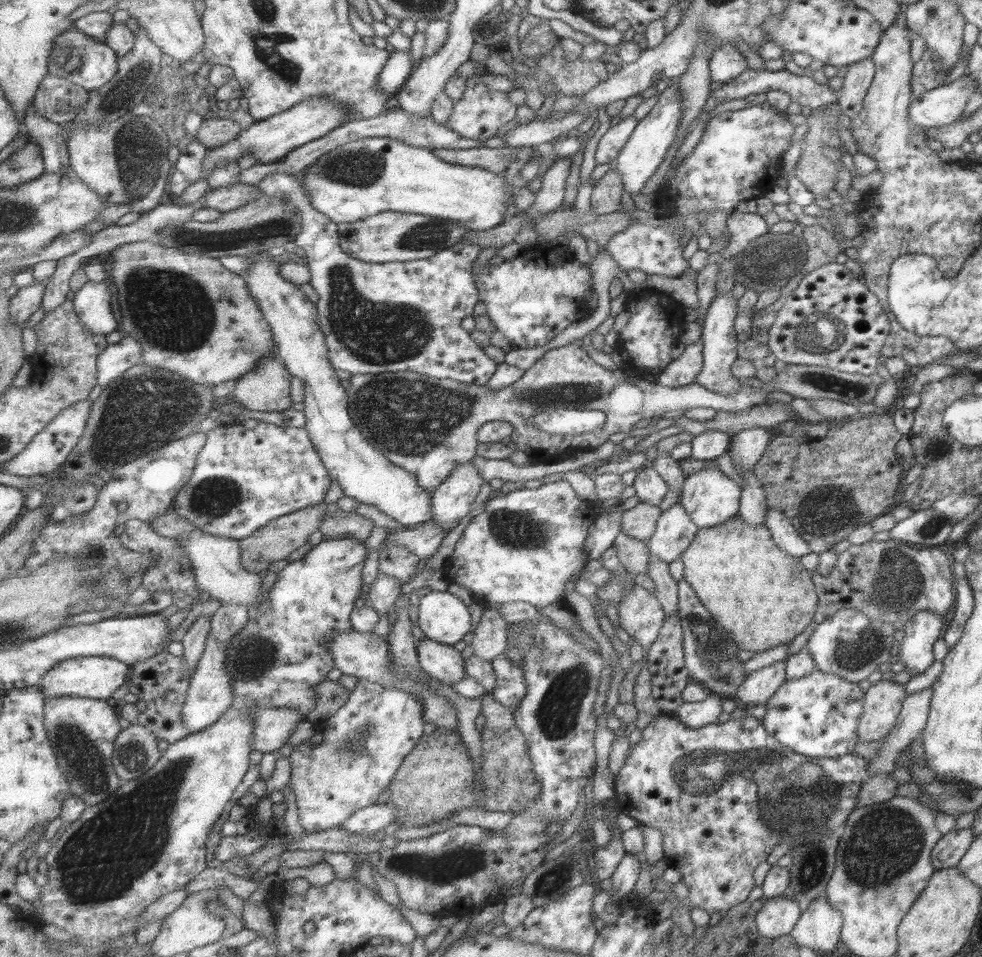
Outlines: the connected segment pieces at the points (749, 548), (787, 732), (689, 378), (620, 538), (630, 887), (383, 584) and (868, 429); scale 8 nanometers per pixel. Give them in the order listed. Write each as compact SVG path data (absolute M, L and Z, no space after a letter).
M740 514L718 526L699 528L691 545L681 554L685 564L683 576L695 590L702 604L718 625L740 646L740 649L764 652L778 644L790 644L815 620L819 603L811 572L800 564L799 557L780 550L766 524L750 526Z
M816 670L803 678L786 680L765 705L768 712L761 722L778 743L797 754L817 759L845 756L853 753L859 742L857 728L864 698L865 692L858 683Z
M702 339L692 345L686 345L686 350L682 352L682 355L674 359L654 382L668 387L692 384L695 381L695 376L700 373L702 365L704 365L702 350Z
M620 532L613 542L613 547L617 550L617 556L624 568L633 576L648 572L648 560L652 554L646 541Z
M625 852L624 858L611 876L612 889L609 894L614 902L621 904L626 896L634 891L640 871L641 864L636 854Z
M380 572L371 586L369 598L373 602L373 606L378 609L378 612L384 616L384 614L390 614L392 610L396 611L396 604L401 596L400 594L402 594L404 581Z
M890 411L870 414L844 426L832 424L826 436L804 444L802 436L776 433L756 462L753 474L767 494L767 506L782 510L798 534L809 544L811 552L819 555L831 550L856 528L871 523L877 516L889 512L898 504L904 504L901 482L905 480L908 467L895 450L902 435L896 429Z

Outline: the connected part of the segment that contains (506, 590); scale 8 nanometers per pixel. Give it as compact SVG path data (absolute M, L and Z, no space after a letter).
M567 481L550 482L550 484L545 484L536 490L532 490L532 488L530 490L518 489L507 494L500 492L499 495L488 502L487 508L483 513L474 516L469 522L468 527L456 544L455 552L452 555L453 565L448 568L447 578L450 582L458 582L458 584L472 589L476 593L476 596L478 596L478 599L482 601L502 604L526 601L535 604L538 608L547 608L550 604L554 604L554 602L562 601L566 590L568 590L568 584L572 582L572 578L574 578L576 572L579 571L579 574L582 574L580 572L586 566L586 560L584 560L586 552L582 552L584 550L584 542L588 542L589 528L596 520L596 512L592 508L592 504L582 499L578 491L574 489L574 486Z

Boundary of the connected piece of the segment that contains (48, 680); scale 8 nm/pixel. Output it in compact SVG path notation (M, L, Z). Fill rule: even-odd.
M82 656L65 660L53 670L39 685L47 700L51 697L81 697L111 702L112 696L130 682L133 666L110 656Z

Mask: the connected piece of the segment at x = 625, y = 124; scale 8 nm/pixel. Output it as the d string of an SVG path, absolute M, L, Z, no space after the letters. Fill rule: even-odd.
M630 115L611 126L600 138L595 153L595 162L597 164L614 164L618 155L622 152L622 147L629 142L630 135L633 134L637 122L638 120Z

